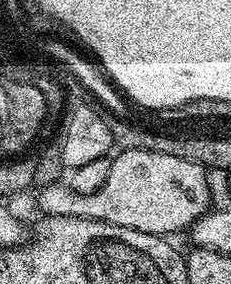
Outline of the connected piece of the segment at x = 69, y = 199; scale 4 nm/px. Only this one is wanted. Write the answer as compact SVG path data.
M123 149L113 158L108 179L104 179L104 187L100 191L92 191L88 195L80 195L70 190L69 184L46 185L38 197L38 205L47 217L79 217L80 219L96 219L104 223L112 223L116 227L128 227L145 233L171 235L189 230L211 208L210 181L206 178L207 170L188 158L177 158L176 155L161 154L154 150Z

